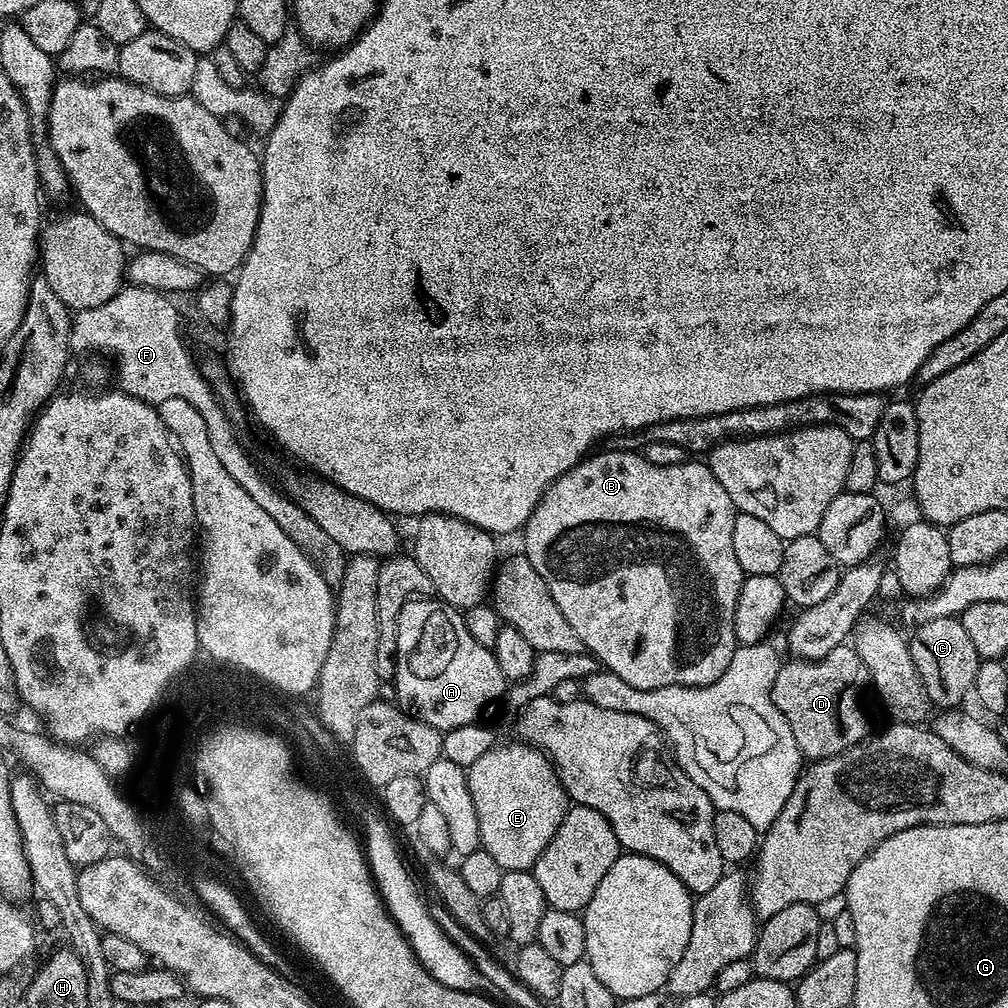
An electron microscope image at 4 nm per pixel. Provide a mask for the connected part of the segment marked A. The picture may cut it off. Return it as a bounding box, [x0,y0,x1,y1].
[395,598,506,733]

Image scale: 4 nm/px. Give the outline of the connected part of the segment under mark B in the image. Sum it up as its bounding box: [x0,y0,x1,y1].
[523,451,745,690]

